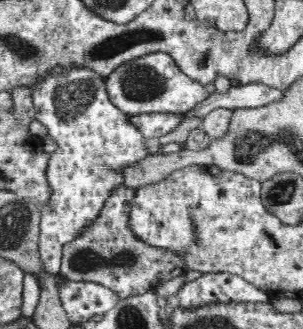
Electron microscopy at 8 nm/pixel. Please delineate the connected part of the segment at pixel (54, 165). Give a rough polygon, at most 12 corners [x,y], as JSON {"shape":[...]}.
{"shape":[[87,68],[31,89],[48,154],[38,260],[98,216],[146,156],[142,132]]}

